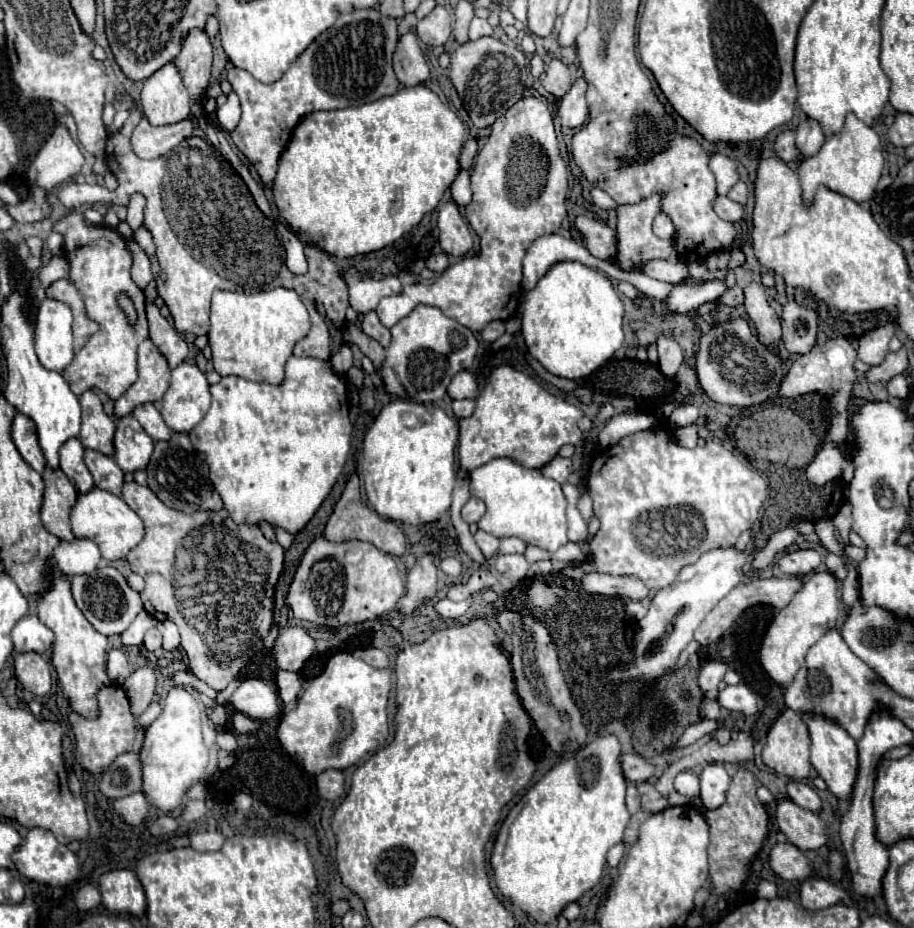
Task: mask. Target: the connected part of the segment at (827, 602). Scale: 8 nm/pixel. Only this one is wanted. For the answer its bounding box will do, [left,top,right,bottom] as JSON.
[760,571,840,689]

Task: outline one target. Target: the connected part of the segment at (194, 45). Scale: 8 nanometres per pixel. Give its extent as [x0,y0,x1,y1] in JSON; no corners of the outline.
[176,31,212,103]

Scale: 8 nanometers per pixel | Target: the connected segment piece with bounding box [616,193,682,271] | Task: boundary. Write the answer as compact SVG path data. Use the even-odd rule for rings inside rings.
M654 193L646 199L642 199L640 203L616 205L616 213L618 213L618 227L616 227L618 255L616 255L616 261L624 271L632 271L650 259L666 259L668 263L682 261L682 257L678 255L674 245L656 245L656 247L652 245L652 221L656 219L658 213L662 213L662 199L664 199L664 193Z

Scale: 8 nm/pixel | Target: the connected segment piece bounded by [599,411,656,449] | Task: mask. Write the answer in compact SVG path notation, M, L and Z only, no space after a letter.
M638 411L638 413L628 413L628 415L614 415L599 434L599 443L602 448L608 449L626 435L654 429L654 427L656 427L656 417L652 413Z

